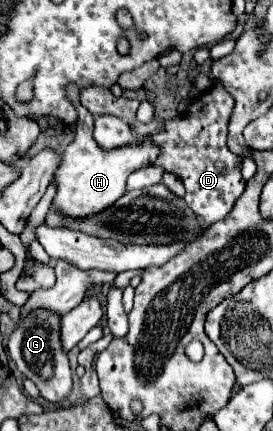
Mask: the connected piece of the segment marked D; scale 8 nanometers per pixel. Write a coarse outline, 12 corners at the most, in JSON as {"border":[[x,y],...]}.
{"border":[[220,83],[152,141],[206,225],[246,187],[226,147],[234,99]]}

